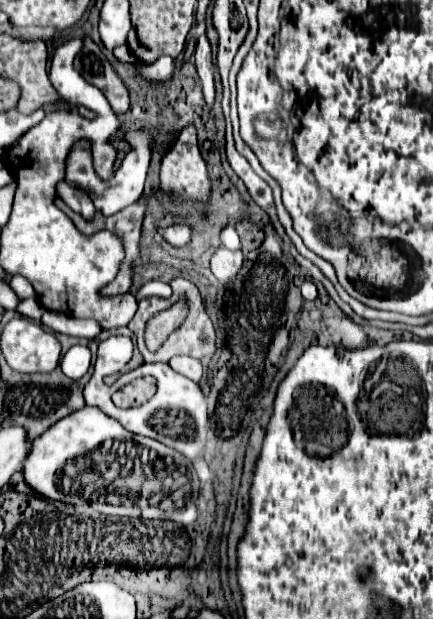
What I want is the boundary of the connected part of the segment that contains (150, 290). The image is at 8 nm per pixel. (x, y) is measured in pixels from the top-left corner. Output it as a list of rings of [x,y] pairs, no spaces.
[[[150,280],[146,282],[138,292],[136,292],[136,298],[144,298],[144,296],[162,296],[162,298],[168,298],[172,294],[172,288],[170,284],[166,282],[160,282],[160,280]]]

